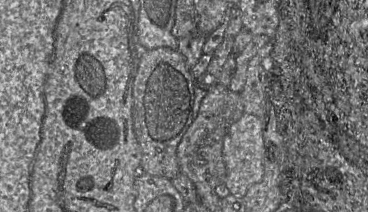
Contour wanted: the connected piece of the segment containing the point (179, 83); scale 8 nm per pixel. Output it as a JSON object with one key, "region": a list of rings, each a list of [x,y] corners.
{"region":[[[168,47],[143,52],[133,82],[133,129],[142,151],[140,172],[172,180],[180,172],[177,147],[194,121],[196,79],[182,53]]]}

